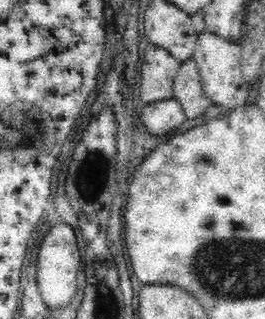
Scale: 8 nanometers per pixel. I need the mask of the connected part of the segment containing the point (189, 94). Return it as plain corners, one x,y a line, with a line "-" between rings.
193,58
181,62
178,74
174,79
173,98
183,106
187,119
205,115
206,108
211,104
201,85
199,67

